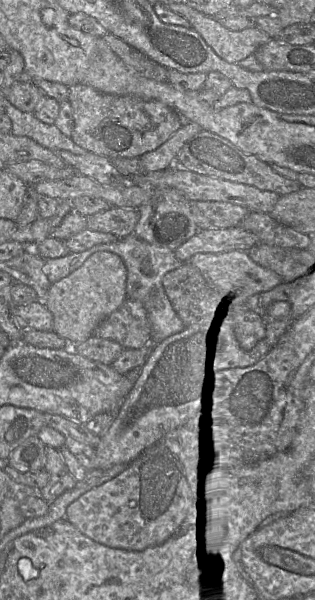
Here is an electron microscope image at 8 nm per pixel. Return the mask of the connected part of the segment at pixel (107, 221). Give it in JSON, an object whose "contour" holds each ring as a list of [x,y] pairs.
{"contour":[[[111,206],[109,209],[86,216],[89,230],[111,233],[118,238],[133,234],[139,219],[137,209]]]}

